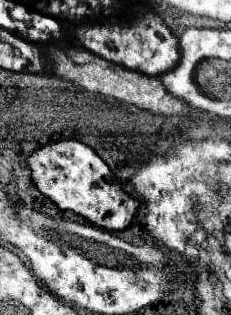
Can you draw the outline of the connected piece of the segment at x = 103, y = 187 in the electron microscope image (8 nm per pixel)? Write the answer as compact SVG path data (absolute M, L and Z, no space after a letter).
M79 140L53 142L33 152L27 164L31 170L31 180L37 186L37 190L45 198L49 198L59 210L71 210L105 230L125 230L131 224L139 202L123 192L121 184L107 168L107 164L83 142Z

